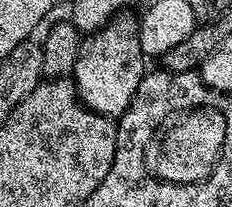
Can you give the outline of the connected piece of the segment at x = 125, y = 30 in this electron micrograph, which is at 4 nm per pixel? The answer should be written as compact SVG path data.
M134 17L122 18L98 36L88 37L82 43L82 54L76 60L73 71L75 88L83 105L93 113L105 114L112 120L118 119L129 109L145 73L145 55L139 43L138 21Z

